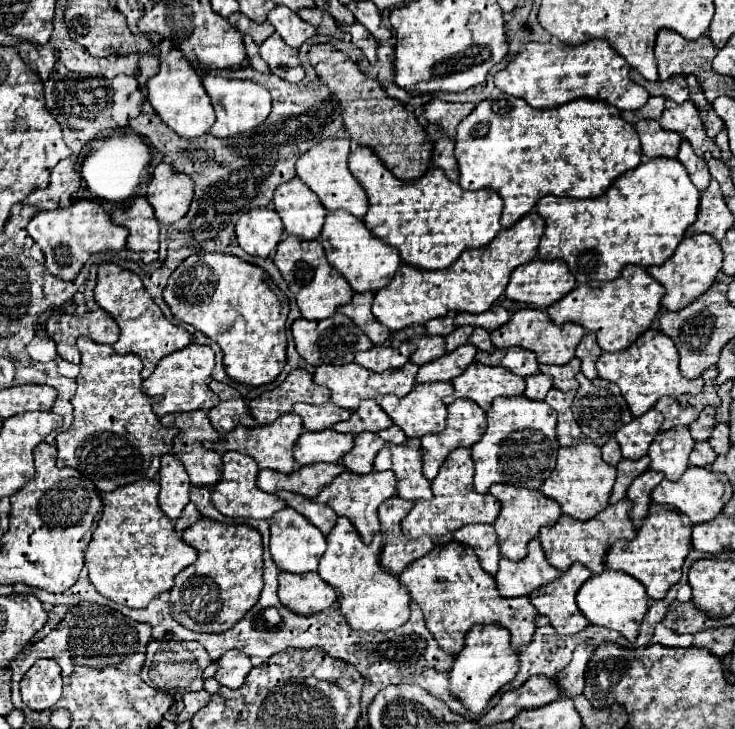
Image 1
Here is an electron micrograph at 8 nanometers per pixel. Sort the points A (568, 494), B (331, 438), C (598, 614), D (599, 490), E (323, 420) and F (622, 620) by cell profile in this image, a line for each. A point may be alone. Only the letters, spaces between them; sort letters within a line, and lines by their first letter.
A D
B
C F
E

